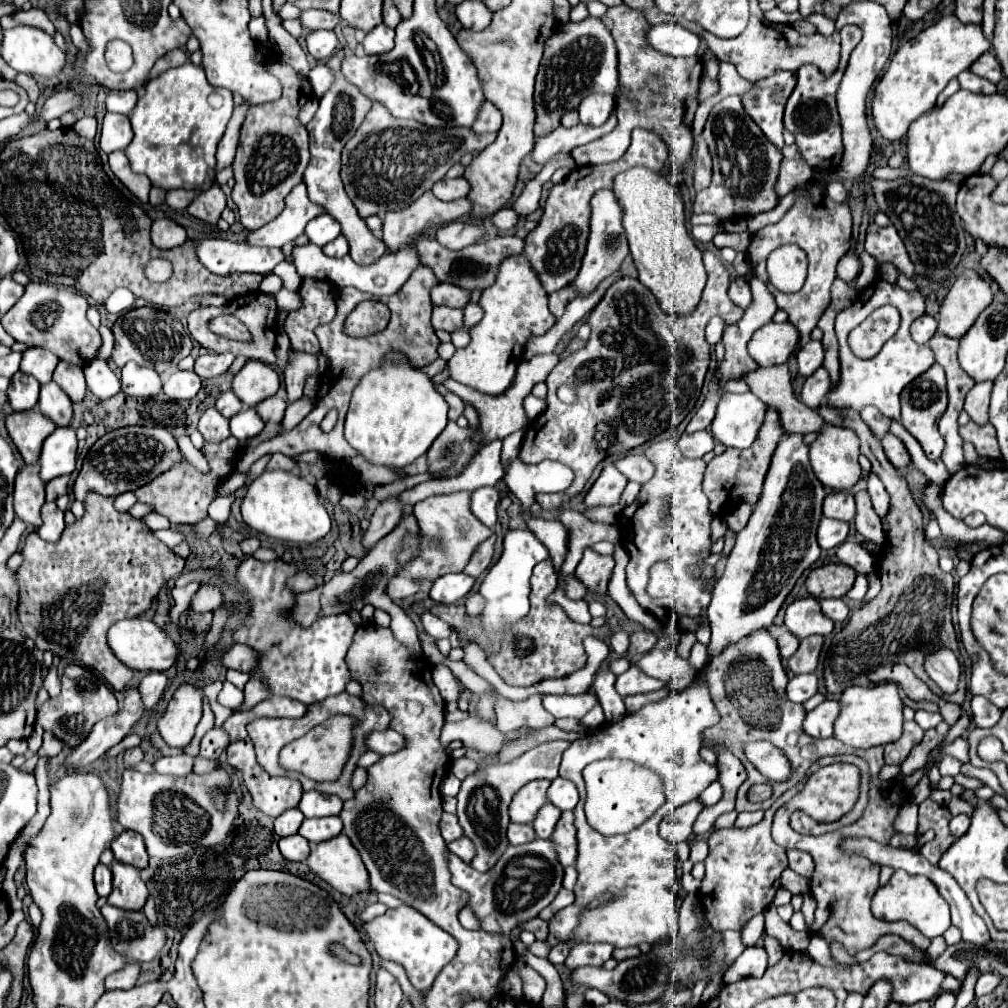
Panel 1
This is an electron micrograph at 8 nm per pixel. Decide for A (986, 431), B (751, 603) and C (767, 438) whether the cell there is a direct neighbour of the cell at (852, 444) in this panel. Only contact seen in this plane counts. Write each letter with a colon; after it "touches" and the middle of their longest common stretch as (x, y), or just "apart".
A: apart
B: touches (813, 471)
C: apart

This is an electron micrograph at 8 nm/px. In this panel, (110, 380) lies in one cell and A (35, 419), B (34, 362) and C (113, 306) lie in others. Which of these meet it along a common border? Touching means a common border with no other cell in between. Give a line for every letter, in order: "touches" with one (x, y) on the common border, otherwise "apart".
A: apart
B: apart
C: apart

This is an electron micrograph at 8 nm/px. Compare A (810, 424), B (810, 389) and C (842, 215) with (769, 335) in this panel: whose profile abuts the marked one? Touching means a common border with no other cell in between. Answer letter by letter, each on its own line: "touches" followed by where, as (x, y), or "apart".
A: touches (772, 365)
B: apart
C: touches (797, 342)

